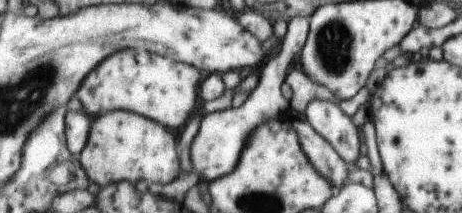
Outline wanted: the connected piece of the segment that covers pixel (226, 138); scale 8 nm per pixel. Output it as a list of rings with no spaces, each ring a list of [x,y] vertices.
[[[297,16],[288,20],[287,33],[282,37],[280,50],[275,57],[271,57],[263,71],[256,88],[251,91],[248,98],[238,107],[229,108],[203,115],[199,130],[190,145],[190,153],[185,155],[192,163],[195,173],[200,179],[209,182],[223,177],[225,173],[236,170],[237,161],[241,157],[241,149],[245,143],[252,141],[252,135],[259,126],[265,125],[269,120],[275,120],[286,109],[290,109],[290,101],[283,97],[281,85],[287,79],[291,63],[305,47],[310,32],[310,18]]]

